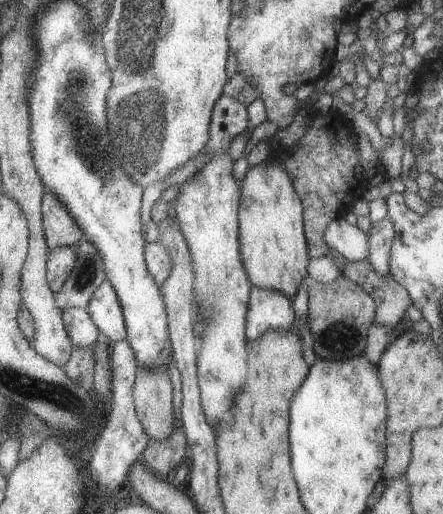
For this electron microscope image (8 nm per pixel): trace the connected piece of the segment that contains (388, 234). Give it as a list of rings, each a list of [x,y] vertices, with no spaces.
[[[389,217],[384,221],[373,223],[369,235],[369,263],[378,275],[386,277],[390,274],[390,251],[396,231]]]

